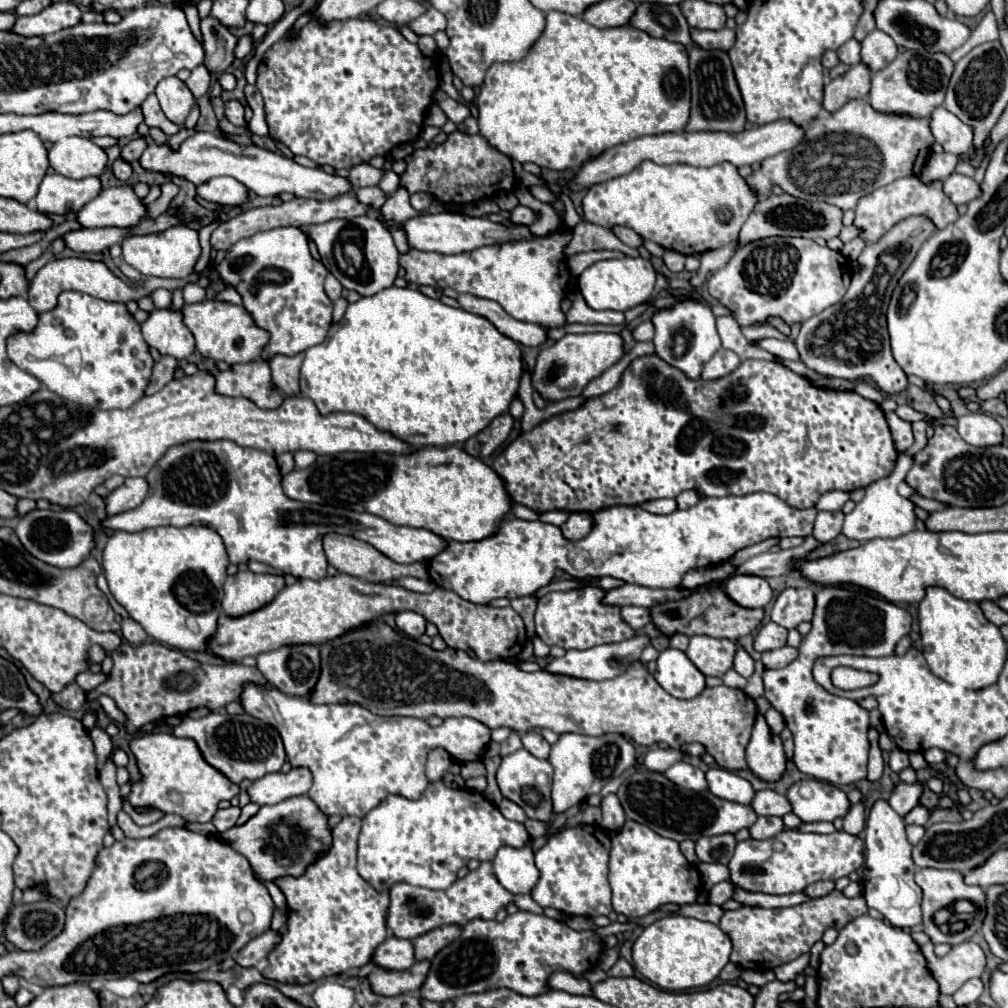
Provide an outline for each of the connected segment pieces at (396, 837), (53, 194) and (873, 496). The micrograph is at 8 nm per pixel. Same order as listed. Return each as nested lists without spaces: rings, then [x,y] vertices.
[[[430,782],[420,800],[388,796],[380,806],[376,806],[364,816],[358,838],[358,874],[376,890],[390,890],[390,886],[398,882],[444,890],[456,880],[456,872],[466,866],[468,860],[492,862],[498,848],[524,848],[528,840],[530,836],[524,824],[504,818],[500,810],[482,794],[476,794],[472,790],[452,790],[446,788],[442,782]]]
[[[50,174],[42,180],[36,194],[36,206],[42,214],[68,214],[78,212],[86,202],[100,192],[100,178],[72,180],[60,174]]]
[[[902,454],[898,458],[896,470],[890,476],[886,476],[882,480],[876,480],[870,486],[866,486],[866,496],[844,518],[842,534],[846,538],[858,540],[858,542],[868,542],[868,540],[874,540],[874,538],[896,538],[896,536],[902,536],[902,534],[908,534],[908,532],[914,530],[914,524],[916,524],[914,504],[908,498],[902,498],[896,492],[898,484],[904,480],[904,476],[910,470],[910,466],[912,466],[912,458]]]

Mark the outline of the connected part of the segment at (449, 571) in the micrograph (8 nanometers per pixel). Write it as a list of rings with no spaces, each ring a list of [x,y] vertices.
[[[760,492],[760,494],[746,494],[746,496],[724,496],[724,498],[702,498],[696,506],[688,510],[676,510],[672,514],[650,514],[640,506],[610,506],[592,514],[592,530],[586,538],[578,542],[568,542],[560,534],[558,526],[544,524],[544,522],[526,522],[520,518],[510,516],[500,524],[500,530],[486,540],[480,542],[452,542],[448,540],[446,548],[436,554],[428,562],[430,580],[446,590],[456,592],[468,602],[474,604],[488,604],[494,598],[520,598],[530,596],[552,582],[554,570],[564,570],[572,578],[586,578],[586,576],[612,576],[628,584],[638,584],[646,588],[678,588],[684,574],[694,568],[704,568],[712,564],[720,564],[730,560],[738,550],[748,548],[752,544],[764,542],[768,538],[788,538],[812,536],[816,508],[792,508],[784,500],[774,494]]]

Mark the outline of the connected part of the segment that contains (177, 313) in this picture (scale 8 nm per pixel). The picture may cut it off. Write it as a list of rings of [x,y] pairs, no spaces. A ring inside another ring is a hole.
[[[154,308],[142,324],[142,336],[164,356],[184,360],[194,352],[194,336],[182,322],[182,310]]]

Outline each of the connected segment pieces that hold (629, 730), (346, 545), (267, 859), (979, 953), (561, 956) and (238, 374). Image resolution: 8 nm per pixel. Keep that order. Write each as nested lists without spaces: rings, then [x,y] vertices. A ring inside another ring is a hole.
[[[374,620],[364,628],[346,632],[344,636],[326,642],[322,648],[322,674],[320,682],[316,684],[316,694],[312,694],[310,698],[314,704],[358,704],[378,716],[412,716],[420,720],[428,720],[430,716],[468,716],[486,724],[488,728],[506,726],[518,734],[548,728],[556,734],[620,734],[640,746],[666,742],[672,748],[680,748],[688,742],[700,742],[718,766],[726,770],[746,770],[744,750],[756,720],[756,704],[742,690],[728,688],[724,684],[706,688],[692,700],[678,700],[662,690],[662,686],[654,680],[654,676],[642,662],[634,662],[620,676],[602,682],[548,674],[544,670],[528,674],[518,670],[516,664],[508,664],[504,660],[474,660],[464,650],[446,648],[444,652],[436,652],[430,646],[424,646],[418,640],[392,630],[380,620]]]
[[[326,534],[324,536],[324,552],[328,556],[328,562],[344,574],[356,576],[360,580],[368,580],[368,582],[392,582],[404,576],[414,576],[414,578],[422,578],[424,580],[424,564],[422,562],[414,562],[414,564],[398,564],[394,560],[390,560],[388,556],[384,556],[382,552],[378,552],[374,546],[370,546],[368,542],[362,542],[358,538],[352,536],[342,536],[342,534]]]
[[[294,796],[284,802],[262,806],[260,812],[250,818],[244,826],[234,826],[220,834],[218,838],[232,846],[236,852],[244,854],[252,870],[264,880],[274,880],[278,876],[300,876],[306,866],[316,860],[316,856],[330,846],[330,830],[326,826],[326,816],[316,810],[316,804],[308,796]],[[272,840],[272,844],[270,844]]]
[[[970,940],[952,946],[946,956],[936,956],[934,944],[928,942],[922,946],[922,954],[928,962],[932,976],[938,980],[940,994],[952,996],[964,982],[974,976],[982,976],[982,972],[986,970],[984,950]]]
[[[518,910],[506,916],[504,922],[472,920],[462,928],[462,934],[442,948],[430,966],[430,972],[420,986],[420,996],[434,1002],[446,1002],[460,994],[488,992],[508,988],[522,996],[546,992],[546,980],[554,970],[566,970],[576,976],[598,964],[602,940],[594,930],[576,932],[564,922],[544,914]]]
[[[264,360],[234,364],[230,370],[218,372],[216,394],[244,396],[264,410],[274,410],[284,402],[284,394],[274,386],[270,366]]]

